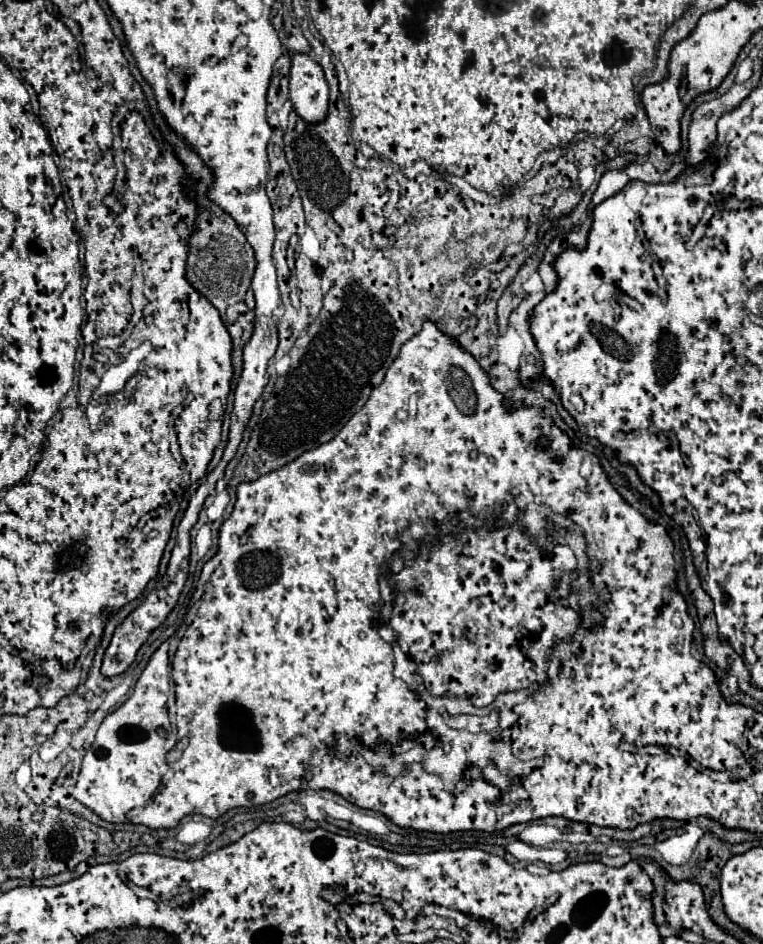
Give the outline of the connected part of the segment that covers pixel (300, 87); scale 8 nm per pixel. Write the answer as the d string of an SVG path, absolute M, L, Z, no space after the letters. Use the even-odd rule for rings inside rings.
M295 53L291 60L291 81L289 81L289 99L295 111L309 123L321 121L327 115L329 87L325 73L319 65L315 73L315 59L307 54Z

